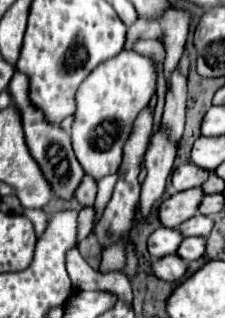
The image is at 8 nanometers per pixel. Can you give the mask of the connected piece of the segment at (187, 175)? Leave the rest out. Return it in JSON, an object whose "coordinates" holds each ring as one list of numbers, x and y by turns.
{"coordinates":[[187,162,187,164,179,166,179,168,173,172,171,184,173,184,173,188,175,188,177,192,183,192,183,190,189,190,189,188,201,186,201,184,207,180,207,176,209,176,209,172,207,172,205,168,199,168,199,166]]}

